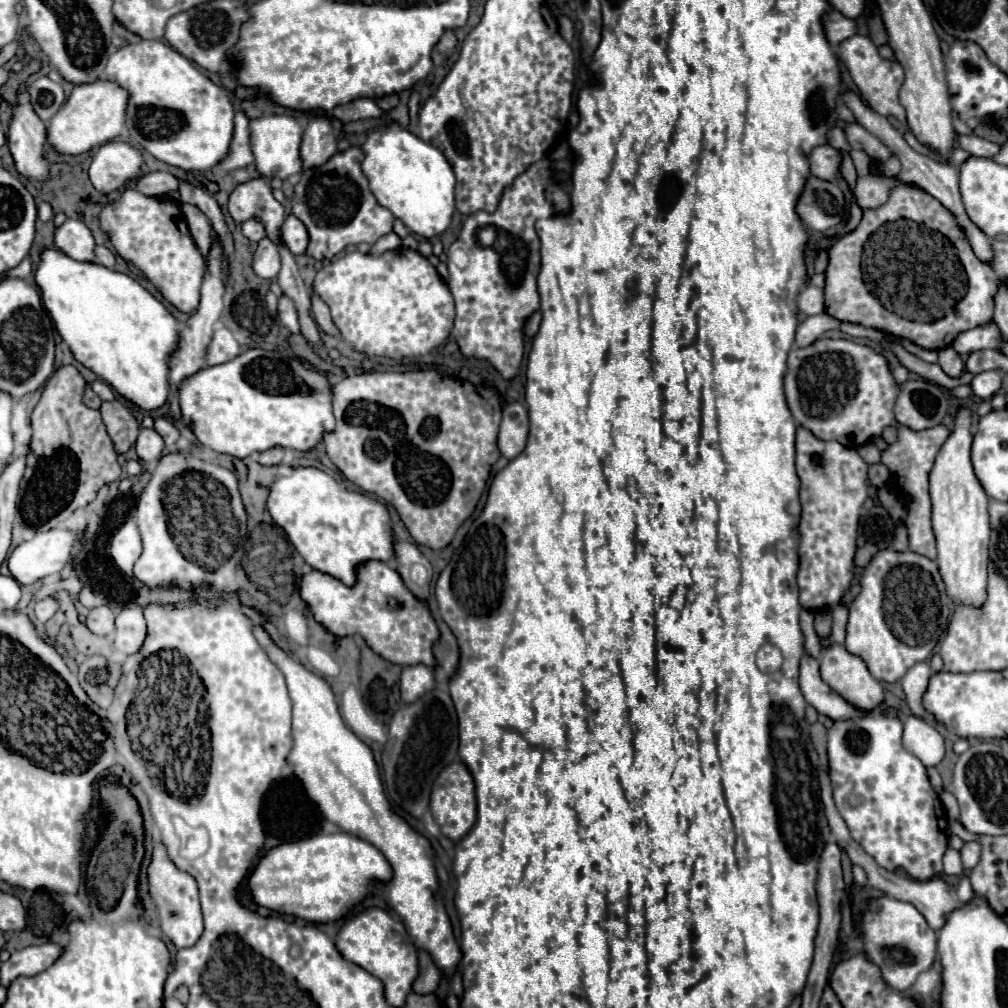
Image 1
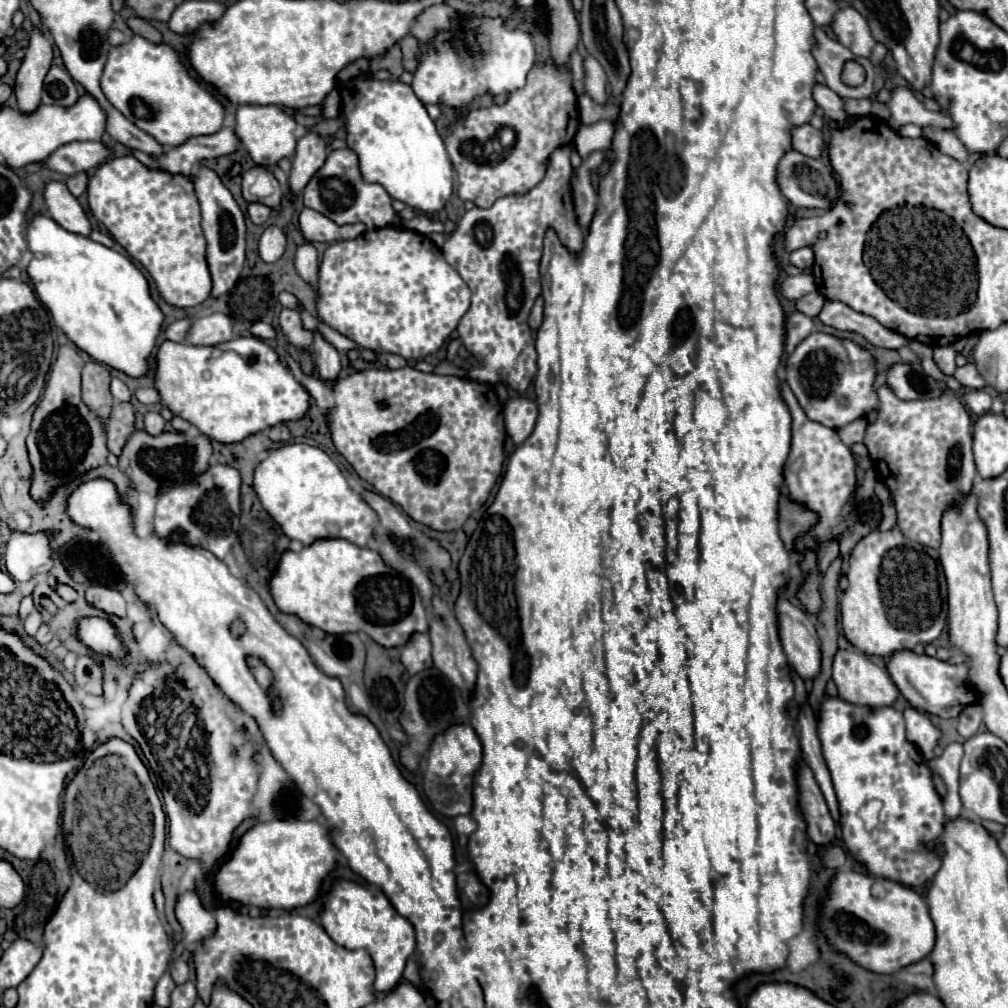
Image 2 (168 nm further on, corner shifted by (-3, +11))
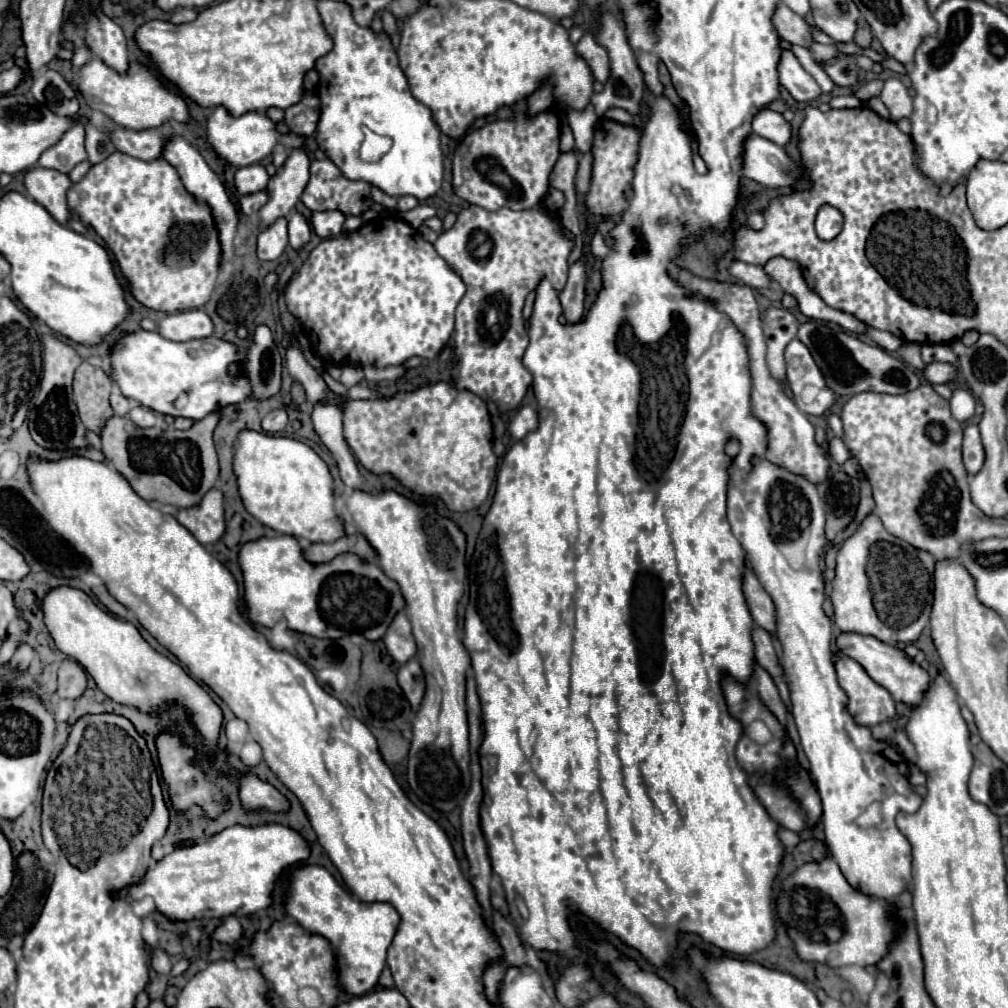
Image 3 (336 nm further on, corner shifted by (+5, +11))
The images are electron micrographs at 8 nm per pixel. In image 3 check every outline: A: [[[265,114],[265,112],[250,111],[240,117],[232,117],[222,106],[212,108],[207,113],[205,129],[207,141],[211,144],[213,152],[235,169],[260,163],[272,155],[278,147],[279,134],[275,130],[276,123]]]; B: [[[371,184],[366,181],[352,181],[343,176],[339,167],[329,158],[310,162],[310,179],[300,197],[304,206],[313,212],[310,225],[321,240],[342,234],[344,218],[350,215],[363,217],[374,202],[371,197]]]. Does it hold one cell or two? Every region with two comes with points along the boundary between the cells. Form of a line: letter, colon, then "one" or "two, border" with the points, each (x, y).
A: one
B: two, border (313, 212), (336, 209), (345, 216)

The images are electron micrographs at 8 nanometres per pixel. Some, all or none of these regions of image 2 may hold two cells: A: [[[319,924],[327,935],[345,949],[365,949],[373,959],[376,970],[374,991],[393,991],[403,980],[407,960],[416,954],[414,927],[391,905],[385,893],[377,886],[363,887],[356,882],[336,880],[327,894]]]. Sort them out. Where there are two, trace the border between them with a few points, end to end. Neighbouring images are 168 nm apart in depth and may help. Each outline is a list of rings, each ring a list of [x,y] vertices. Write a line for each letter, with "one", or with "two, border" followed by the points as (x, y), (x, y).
A: one

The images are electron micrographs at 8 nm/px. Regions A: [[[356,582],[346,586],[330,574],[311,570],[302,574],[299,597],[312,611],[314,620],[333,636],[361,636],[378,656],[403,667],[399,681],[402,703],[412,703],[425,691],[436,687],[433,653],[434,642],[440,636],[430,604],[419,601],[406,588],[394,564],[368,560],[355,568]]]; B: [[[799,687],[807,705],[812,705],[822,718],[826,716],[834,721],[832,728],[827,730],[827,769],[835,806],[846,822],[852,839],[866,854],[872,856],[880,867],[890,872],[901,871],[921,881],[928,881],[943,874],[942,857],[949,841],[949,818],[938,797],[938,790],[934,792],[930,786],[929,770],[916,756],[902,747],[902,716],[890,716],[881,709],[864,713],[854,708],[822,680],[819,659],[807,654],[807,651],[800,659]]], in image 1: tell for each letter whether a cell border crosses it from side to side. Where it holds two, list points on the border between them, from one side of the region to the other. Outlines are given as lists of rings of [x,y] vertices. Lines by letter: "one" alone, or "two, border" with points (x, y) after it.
A: two, border (403, 667), (424, 663), (432, 669)
B: two, border (865, 715), (836, 719), (834, 721)

